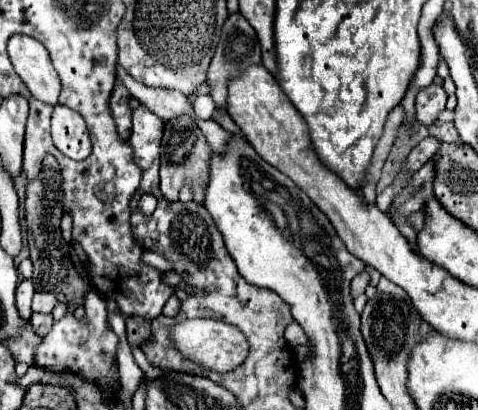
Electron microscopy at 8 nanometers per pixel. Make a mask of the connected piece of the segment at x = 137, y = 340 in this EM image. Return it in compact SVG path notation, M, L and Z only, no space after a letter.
M130 316L126 322L126 332L128 332L128 342L140 346L150 336L150 322Z

